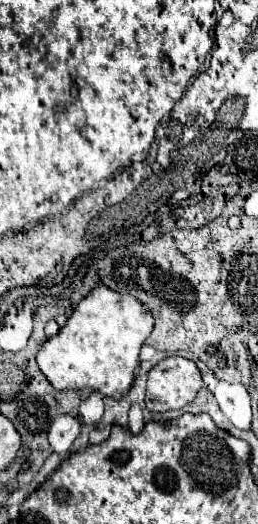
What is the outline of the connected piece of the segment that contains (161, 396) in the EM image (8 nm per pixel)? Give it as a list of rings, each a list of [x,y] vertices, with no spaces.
[[[168,357],[148,373],[146,407],[154,413],[182,409],[196,399],[200,389],[202,373],[196,363],[184,357]]]

